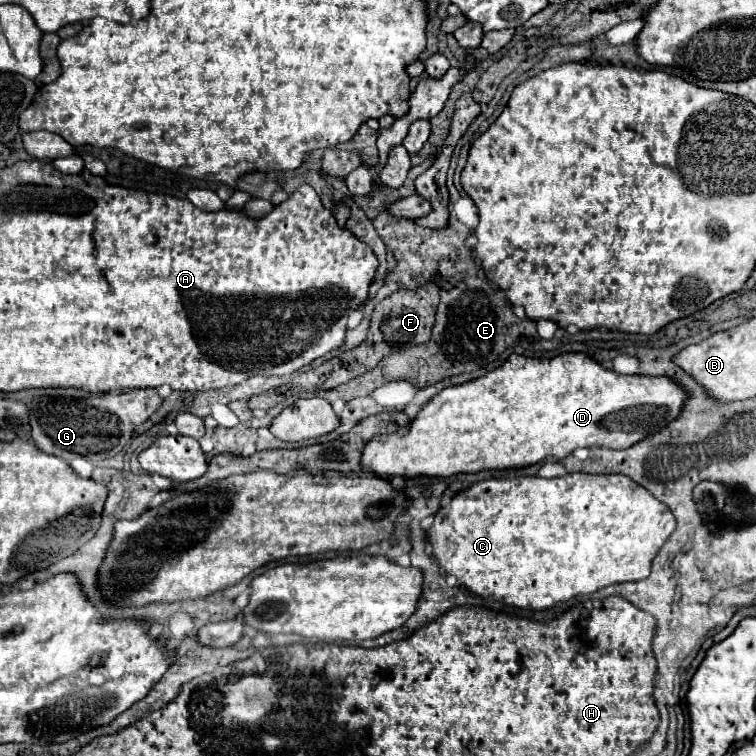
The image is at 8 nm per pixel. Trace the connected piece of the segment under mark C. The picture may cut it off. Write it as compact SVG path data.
M571 473L557 479L539 479L539 477L517 477L517 479L505 479L505 481L479 481L471 487L455 493L449 501L441 503L439 511L433 517L433 525L425 529L427 541L431 545L431 555L437 559L439 567L445 575L457 577L457 581L469 589L473 595L485 599L485 601L499 601L505 605L513 605L519 609L549 609L559 601L567 601L579 595L591 595L601 587L625 583L625 581L641 581L651 571L651 561L657 555L659 547L665 543L665 539L675 529L675 517L669 511L667 505L657 501L647 489L637 485L633 479L625 475L587 475L587 473Z

